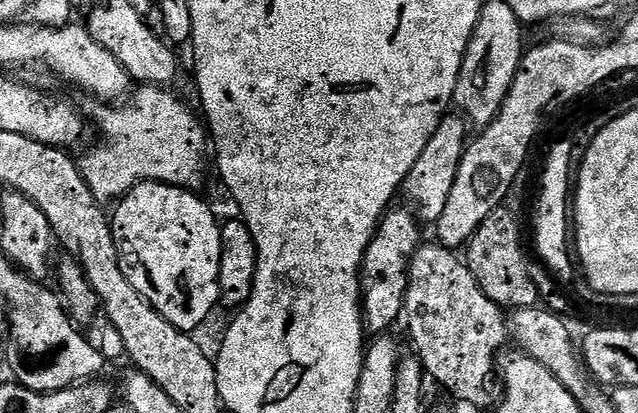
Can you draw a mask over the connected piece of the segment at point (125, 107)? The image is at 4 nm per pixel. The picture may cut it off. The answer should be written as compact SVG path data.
M144 85L139 90L119 105L100 105L96 111L96 127L101 135L100 144L90 148L78 159L82 177L86 185L90 185L90 193L94 193L94 197L104 205L127 195L141 181L171 183L174 187L196 189L204 179L204 154L207 151L209 154L210 139L201 116L197 112L196 116L167 86Z

